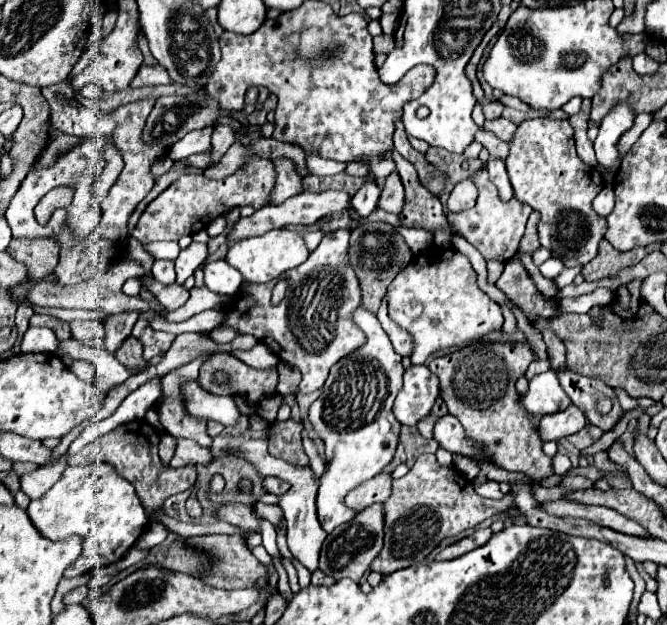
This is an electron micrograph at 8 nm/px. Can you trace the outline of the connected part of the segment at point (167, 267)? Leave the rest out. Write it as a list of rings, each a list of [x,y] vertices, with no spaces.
[[[167,259],[155,261],[153,263],[153,277],[159,283],[165,283],[165,285],[175,283],[175,265],[173,265],[173,261],[167,261]]]

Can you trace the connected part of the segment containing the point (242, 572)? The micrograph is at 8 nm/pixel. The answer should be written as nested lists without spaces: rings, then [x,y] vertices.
[[[201,535],[201,537],[187,539],[187,543],[199,547],[199,549],[205,549],[207,553],[211,553],[215,557],[215,567],[211,571],[207,571],[207,575],[203,577],[213,587],[245,589],[245,587],[253,587],[259,577],[265,577],[265,579],[269,577],[269,569],[261,561],[257,561],[257,557],[251,553],[247,541],[241,535]]]

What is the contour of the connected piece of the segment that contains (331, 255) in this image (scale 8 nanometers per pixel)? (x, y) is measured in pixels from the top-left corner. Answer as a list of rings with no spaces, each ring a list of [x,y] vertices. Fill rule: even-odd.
[[[349,229],[327,233],[319,247],[309,253],[305,263],[285,273],[291,277],[291,287],[287,289],[289,295],[279,305],[271,305],[271,289],[275,287],[275,281],[271,281],[267,285],[249,285],[247,291],[239,293],[239,299],[227,307],[229,315],[223,325],[229,325],[239,333],[255,335],[261,343],[269,345],[281,361],[301,369],[301,393],[321,389],[329,377],[331,365],[365,343],[365,335],[351,321],[353,309],[361,303],[361,291],[349,265],[347,245]]]

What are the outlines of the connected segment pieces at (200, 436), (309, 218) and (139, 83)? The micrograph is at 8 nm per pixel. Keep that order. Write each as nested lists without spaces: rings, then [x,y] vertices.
[[[181,397],[175,399],[165,399],[159,405],[159,419],[165,427],[165,431],[173,437],[185,437],[197,441],[201,447],[211,447],[213,439],[207,435],[205,421],[195,421],[189,417],[183,409]]]
[[[323,191],[323,193],[299,193],[291,199],[287,199],[281,205],[265,205],[261,209],[257,209],[251,217],[241,217],[233,229],[227,233],[227,243],[237,243],[241,239],[247,237],[255,237],[255,235],[263,235],[271,229],[279,229],[279,227],[287,227],[287,225],[313,225],[317,223],[321,217],[325,217],[327,213],[341,213],[345,209],[351,207],[351,197],[345,191]]]
[[[141,65],[141,69],[137,71],[135,79],[131,81],[131,87],[145,87],[145,85],[167,85],[171,83],[167,71],[161,65]]]

